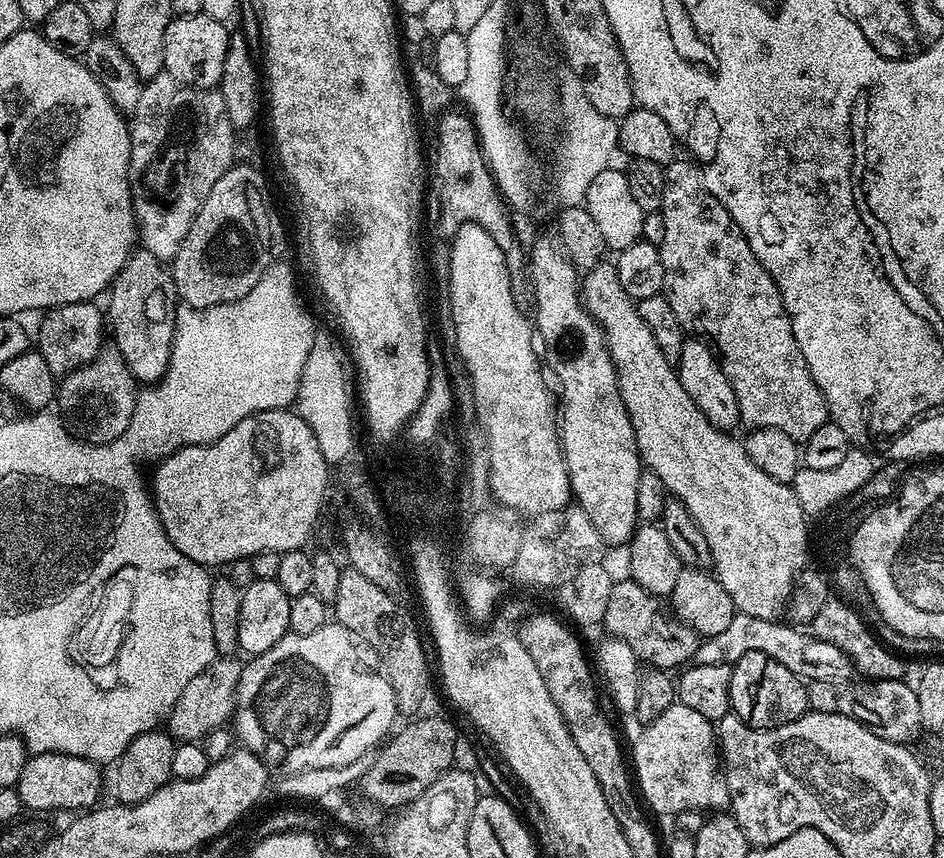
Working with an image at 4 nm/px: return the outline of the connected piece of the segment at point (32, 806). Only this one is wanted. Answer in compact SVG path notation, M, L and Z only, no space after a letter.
M37 752L29 755L22 774L18 774L16 793L22 798L25 809L32 812L52 812L55 808L65 808L68 814L97 807L100 796L101 765L94 760L67 756L57 752Z

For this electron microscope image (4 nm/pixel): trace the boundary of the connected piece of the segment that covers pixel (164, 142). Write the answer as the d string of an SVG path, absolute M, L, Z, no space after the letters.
M165 71L145 83L142 99L130 114L130 131L132 145L128 181L138 240L143 248L154 254L154 258L171 262L178 254L198 210L206 202L210 190L214 190L214 182L218 182L218 178L222 178L222 174L226 174L226 170L232 167L237 137L226 114L226 102L216 88L180 84Z

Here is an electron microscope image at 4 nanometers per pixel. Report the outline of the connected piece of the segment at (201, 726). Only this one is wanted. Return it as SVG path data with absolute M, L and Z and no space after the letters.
M217 658L198 678L190 678L182 698L172 707L166 728L177 741L200 742L215 728L225 727L236 711L236 687L240 681L241 661L236 658Z

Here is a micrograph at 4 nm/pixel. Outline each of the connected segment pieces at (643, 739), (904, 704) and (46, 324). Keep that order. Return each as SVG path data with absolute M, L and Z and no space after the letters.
M679 702L653 720L656 721L637 738L632 756L630 752L634 780L643 803L668 818L693 810L727 809L732 799L728 793L728 783L724 781L713 721L702 718L702 714Z
M856 678L851 680L831 680L830 682L807 681L808 707L814 712L826 714L842 713L853 716L859 724L864 724L878 738L886 738L895 744L911 745L912 739L922 732L918 694L915 687L904 680L872 680L865 682Z
M83 300L66 306L49 308L40 320L40 333L35 333L35 347L46 358L46 366L50 366L57 378L63 378L69 372L84 367L99 353L106 340L106 316L99 303Z

